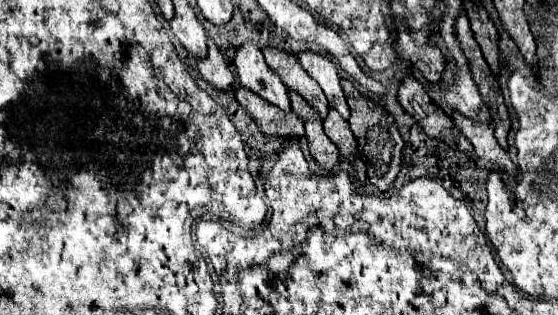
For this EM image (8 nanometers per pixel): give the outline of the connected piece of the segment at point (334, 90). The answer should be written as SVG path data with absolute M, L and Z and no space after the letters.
M300 52L298 62L320 84L320 88L322 88L326 100L328 100L328 106L338 110L338 114L344 120L348 120L350 118L350 108L348 108L346 98L342 94L340 76L338 76L338 70L336 70L334 62L326 56L312 54L312 52Z

